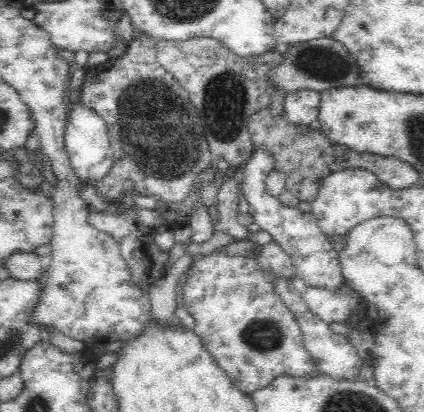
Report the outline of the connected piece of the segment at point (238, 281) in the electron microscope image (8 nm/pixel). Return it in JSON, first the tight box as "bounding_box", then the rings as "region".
{"bounding_box":[179,253,322,395],"region":[[[211,253],[209,256],[203,256],[186,275],[183,293],[179,297],[179,305],[194,319],[193,332],[201,336],[205,348],[231,378],[233,385],[248,395],[257,389],[267,387],[277,377],[315,379],[322,375],[305,347],[293,312],[273,294],[270,277],[260,265],[261,262],[259,258],[225,256],[225,254]]]}

